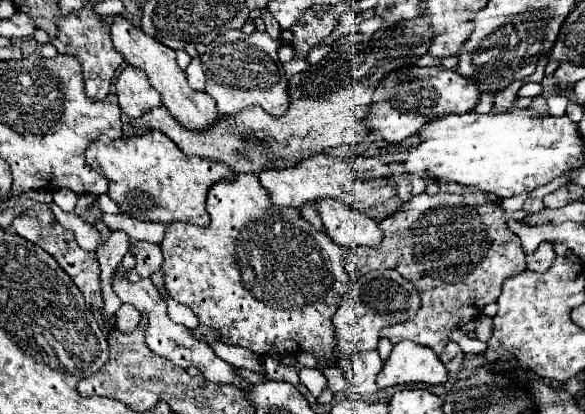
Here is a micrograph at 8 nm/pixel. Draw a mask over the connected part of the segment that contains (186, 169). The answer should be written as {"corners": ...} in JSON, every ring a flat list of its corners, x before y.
{"corners":[[147,131,143,135,123,137,117,141,97,139,87,151,85,159,109,181,107,195,117,203,119,211,137,217,139,221,157,223,197,223,209,225,205,197,215,181,231,179,233,171,225,163,203,157,187,157,167,135,161,131]]}

